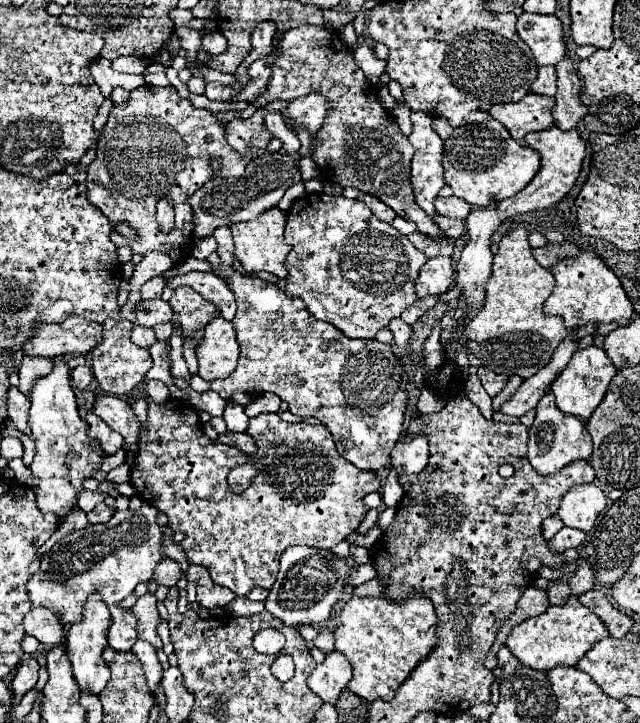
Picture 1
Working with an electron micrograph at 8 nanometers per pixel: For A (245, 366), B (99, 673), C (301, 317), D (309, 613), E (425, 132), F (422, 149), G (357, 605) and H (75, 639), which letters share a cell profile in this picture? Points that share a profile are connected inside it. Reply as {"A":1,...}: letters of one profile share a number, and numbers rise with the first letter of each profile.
{"A":1,"B":2,"C":1,"D":3,"E":4,"F":4,"G":5,"H":2}

